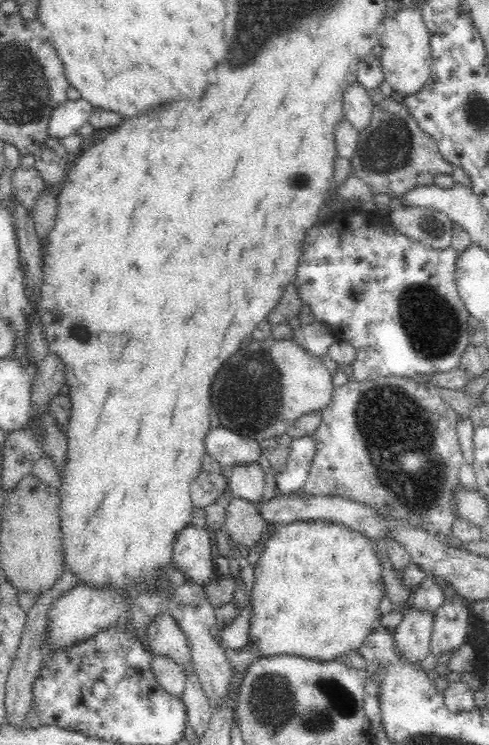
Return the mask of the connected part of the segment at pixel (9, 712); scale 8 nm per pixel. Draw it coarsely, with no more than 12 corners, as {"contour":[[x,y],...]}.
{"contour":[[65,572],[27,610],[5,685],[5,724],[25,729],[43,668],[38,634],[50,602],[78,585]]}

